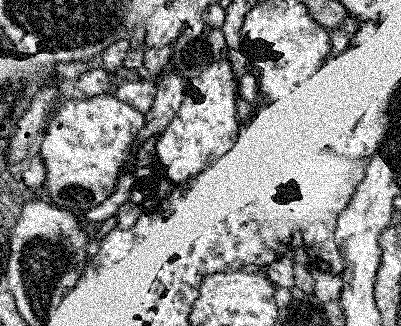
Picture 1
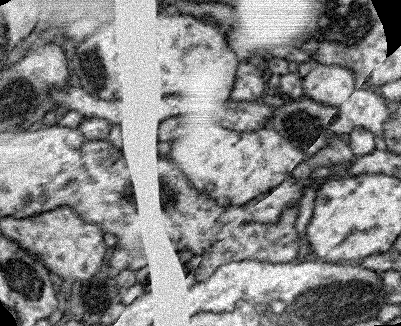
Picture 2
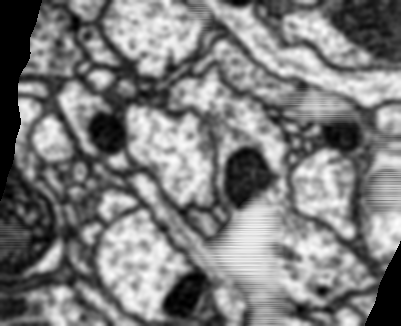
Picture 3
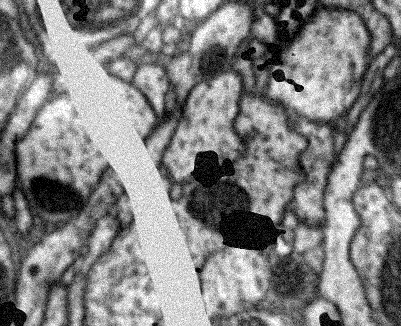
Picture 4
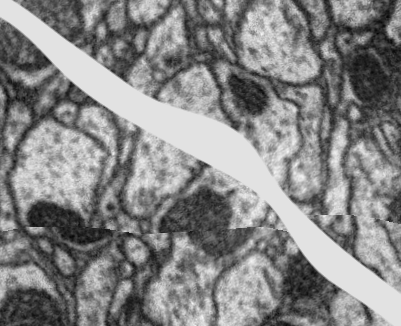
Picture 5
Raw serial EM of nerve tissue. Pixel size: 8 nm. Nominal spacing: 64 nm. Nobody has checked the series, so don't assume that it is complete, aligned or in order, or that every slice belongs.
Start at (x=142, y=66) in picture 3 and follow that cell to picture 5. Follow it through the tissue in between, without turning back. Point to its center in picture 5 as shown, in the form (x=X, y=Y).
(x=275, y=45)

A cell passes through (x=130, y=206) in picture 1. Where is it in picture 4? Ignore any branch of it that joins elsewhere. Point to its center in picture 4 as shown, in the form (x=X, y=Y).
(x=108, y=229)

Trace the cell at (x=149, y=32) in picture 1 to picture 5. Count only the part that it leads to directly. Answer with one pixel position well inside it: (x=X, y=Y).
(x=151, y=0)

